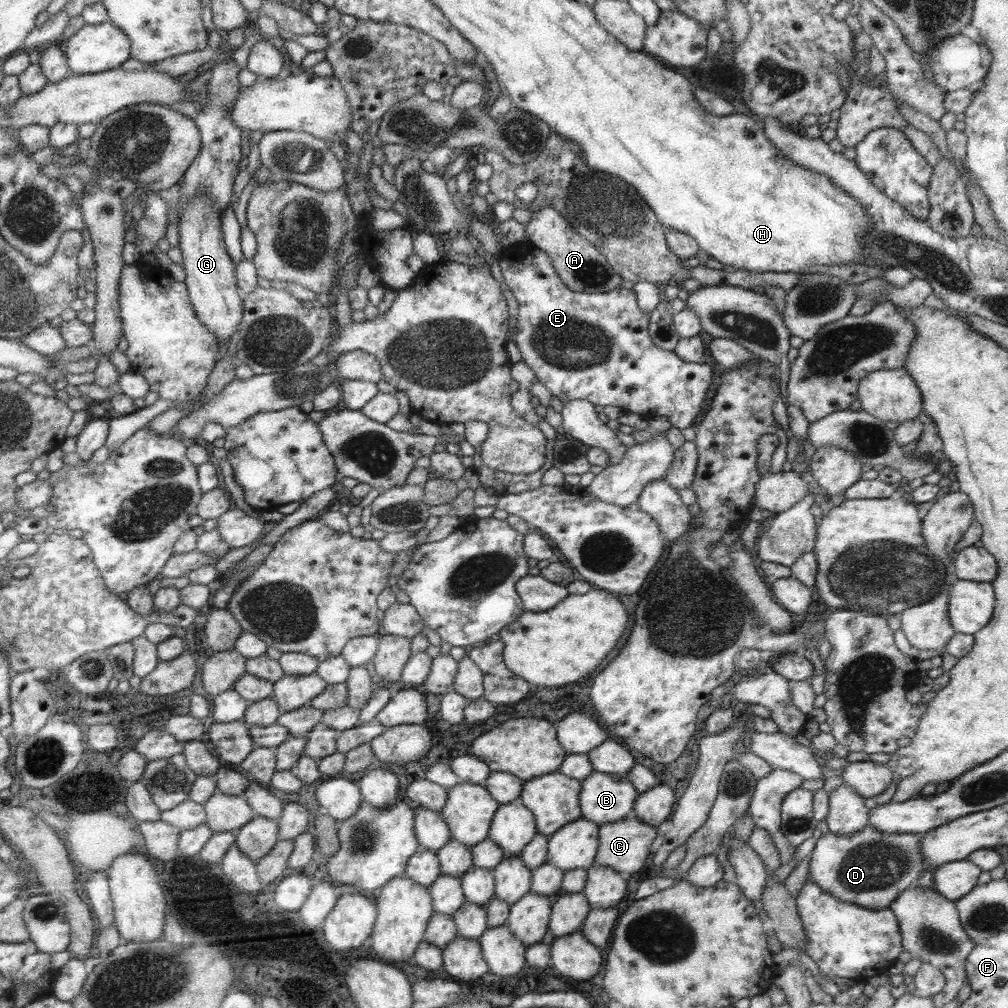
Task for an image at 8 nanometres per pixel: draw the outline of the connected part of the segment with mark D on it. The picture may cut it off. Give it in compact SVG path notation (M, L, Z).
M872 826L855 834L822 834L810 852L809 878L826 894L869 910L887 908L893 900L915 885L925 864L917 834L879 833Z

